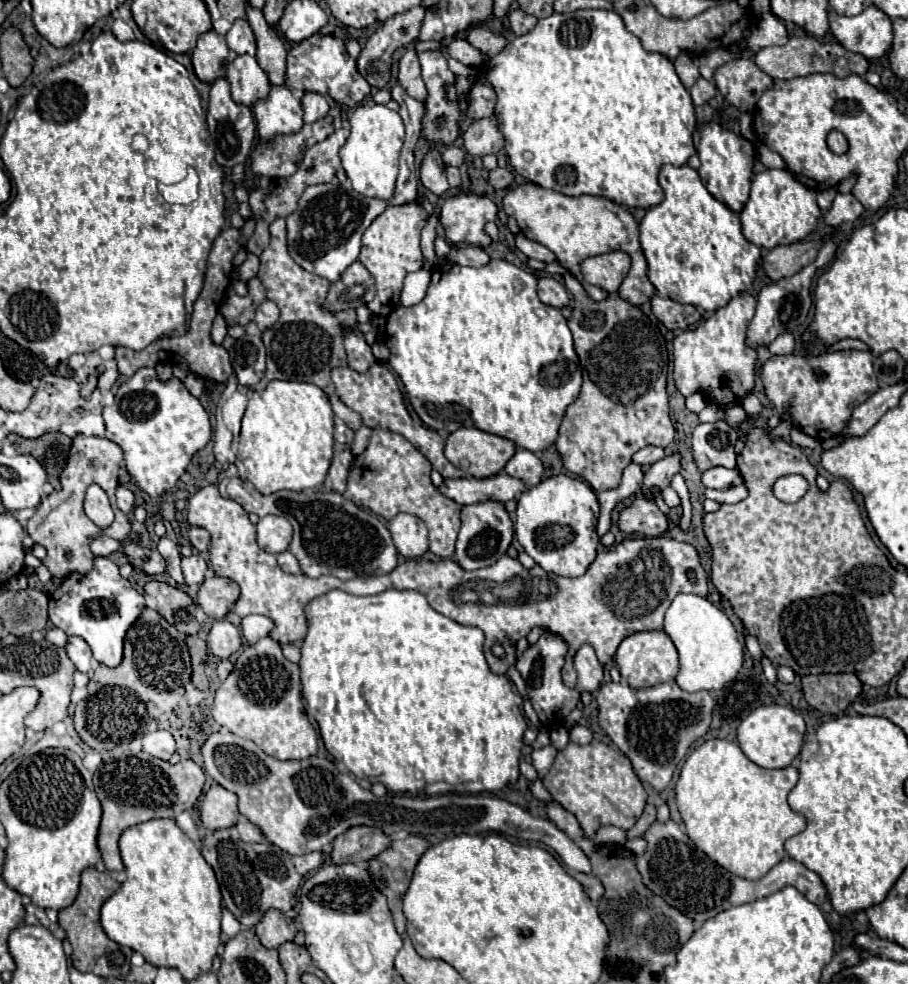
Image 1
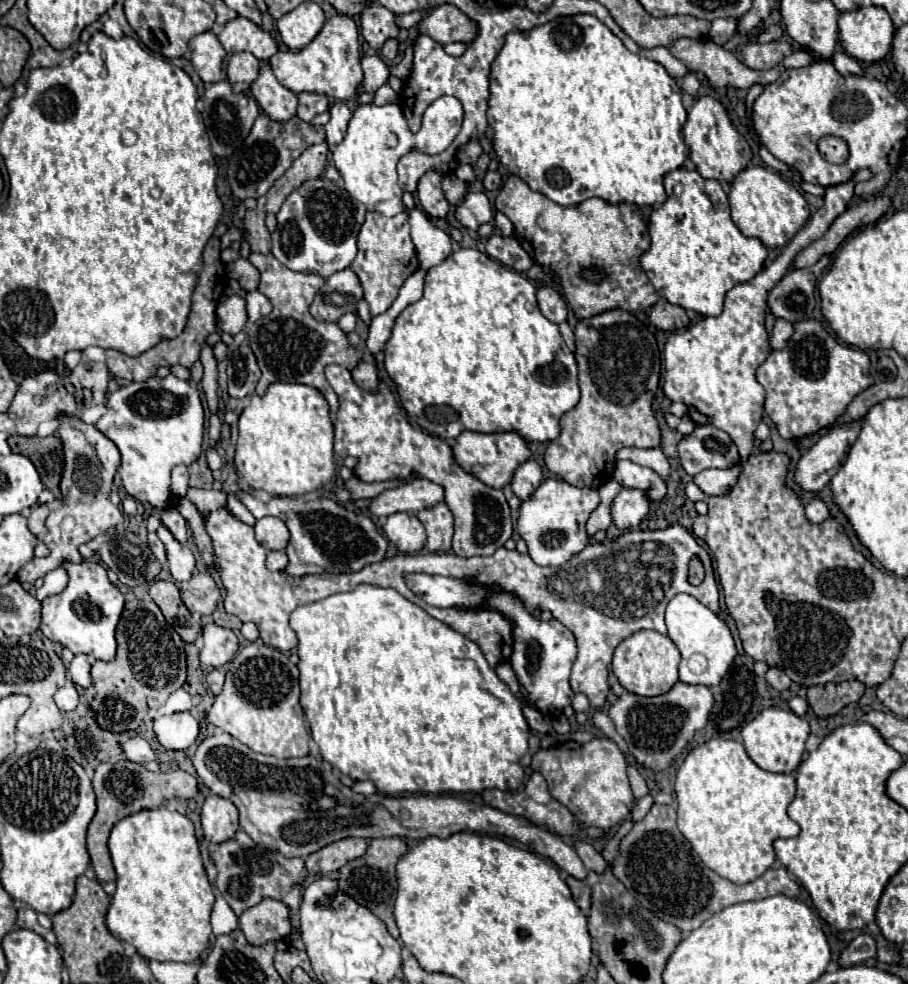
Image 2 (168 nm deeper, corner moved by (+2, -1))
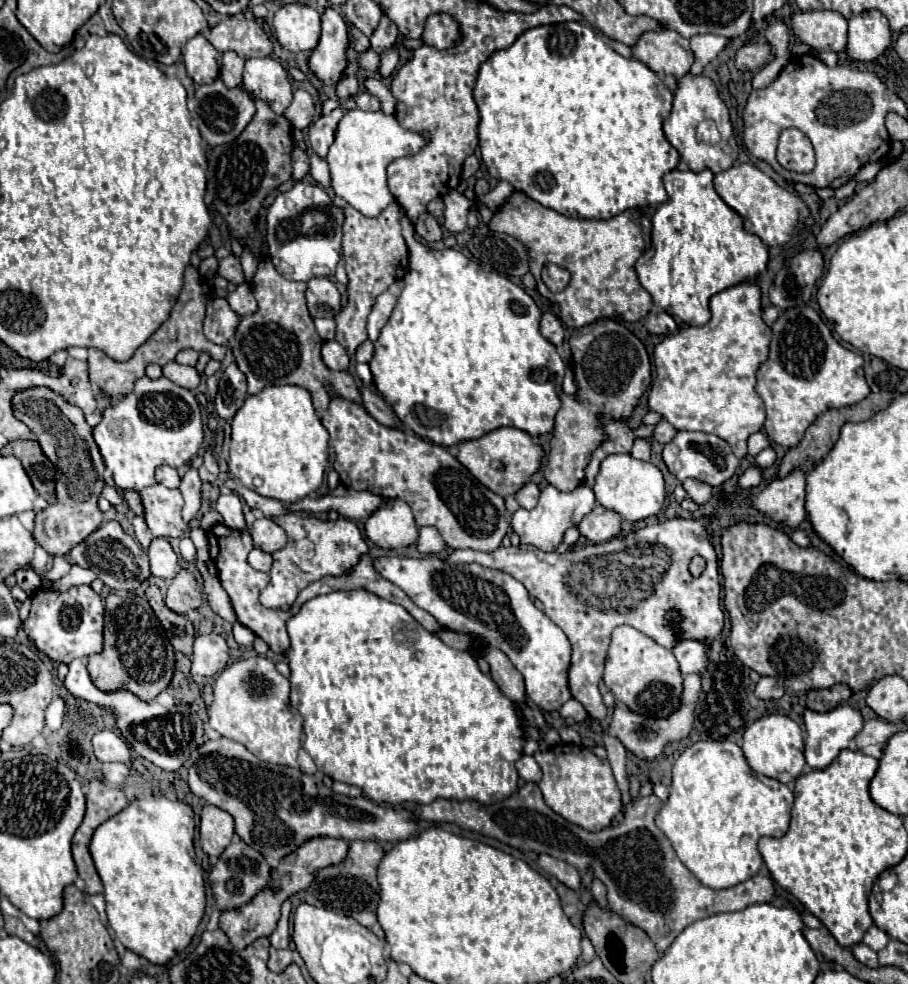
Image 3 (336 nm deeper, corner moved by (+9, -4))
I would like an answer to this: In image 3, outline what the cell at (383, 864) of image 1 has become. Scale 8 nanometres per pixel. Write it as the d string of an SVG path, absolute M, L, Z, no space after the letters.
M353 840L349 842L349 854L341 864L323 868L317 872L313 884L305 890L305 902L327 908L331 912L351 916L361 926L369 928L377 938L385 938L379 922L377 922L377 904L379 904L379 884L377 884L377 866L383 858L383 848L373 840Z

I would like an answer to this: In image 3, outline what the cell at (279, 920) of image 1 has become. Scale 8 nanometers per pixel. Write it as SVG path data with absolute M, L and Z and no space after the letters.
M319 836L313 840L307 840L305 844L301 844L301 848L297 848L297 852L291 852L289 856L285 856L285 860L279 860L277 868L271 870L271 880L269 886L263 888L249 904L243 904L241 908L233 908L233 910L225 910L221 912L219 918L219 928L229 936L231 944L235 948L245 948L249 946L253 940L257 940L259 936L271 936L271 932L277 926L279 920L279 910L281 904L291 898L291 894L297 894L299 890L305 890L315 874L327 866L339 864L341 860L345 860L347 856L347 842L345 840L337 840L337 838L327 838L327 836Z

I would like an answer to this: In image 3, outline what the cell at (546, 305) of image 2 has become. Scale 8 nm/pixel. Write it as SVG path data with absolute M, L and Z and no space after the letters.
M545 312L541 318L541 334L555 346L563 344L563 328L551 312Z

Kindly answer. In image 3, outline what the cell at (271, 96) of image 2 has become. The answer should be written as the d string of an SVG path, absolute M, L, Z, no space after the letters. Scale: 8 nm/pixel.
M271 56L245 60L243 86L255 98L265 100L277 114L283 114L293 100L289 74L281 62Z

